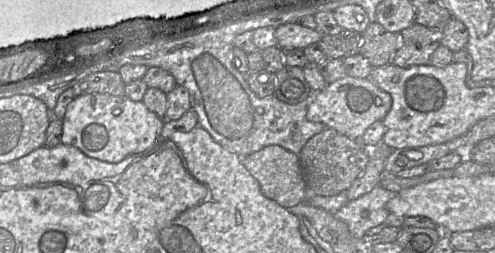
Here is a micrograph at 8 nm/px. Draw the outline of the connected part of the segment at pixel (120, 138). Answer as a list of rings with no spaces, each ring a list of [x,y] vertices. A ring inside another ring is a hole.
[[[91,93],[77,96],[67,107],[63,118],[62,144],[78,148],[88,157],[108,162],[119,163],[132,155],[140,155],[151,149],[161,138],[165,118],[160,118],[144,105],[134,102],[125,95]]]

